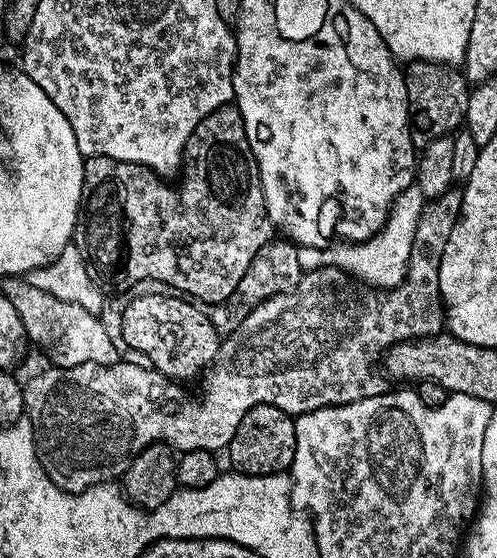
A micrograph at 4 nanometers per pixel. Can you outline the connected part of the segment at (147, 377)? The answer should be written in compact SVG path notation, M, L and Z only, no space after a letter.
M450 187L442 197L426 204L425 208L422 209L421 218L415 231L413 246L411 247L408 274L405 280L394 287L394 289L388 291L365 291L369 293L353 293L352 287L345 282L345 277L347 278L346 270L340 267L332 267L333 269L317 269L314 273L306 272L292 293L281 293L279 296L272 297L264 301L263 304L254 307L245 316L243 323L239 323L236 329L232 330L222 340L220 356L222 358L229 357L229 365L218 364L204 374L203 380L200 382L200 384L202 383L201 398L198 401L192 401L187 394L181 393L182 386L178 382L164 377L157 369L146 367L144 364L141 364L142 366L136 365L135 362L125 361L125 359L117 360L114 365L83 363L70 369L49 367L46 368L46 373L35 374L29 382L26 380L23 385L25 391L25 417L36 443L36 455L44 469L44 473L51 479L51 483L55 483L55 487L59 487L64 493L82 493L91 487L102 485L104 481L116 482L118 479L124 478L127 467L131 467L131 463L148 445L164 443L181 453L195 451L196 449L206 449L208 453L216 454L218 452L217 449L221 449L221 451L228 450L232 436L235 435L236 427L243 420L243 415L255 407L256 404L273 404L287 413L300 415L302 413L310 413L316 409L322 409L328 405L355 403L364 397L374 397L386 392L386 378L380 372L377 374L373 370L373 364L376 361L378 364L379 358L384 354L385 350L390 349L392 345L399 344L401 341L416 341L423 337L438 336L445 325L445 307L439 291L439 263L443 259L443 247L447 247L447 239L451 239L451 231L461 214L461 195L462 190L460 188Z

